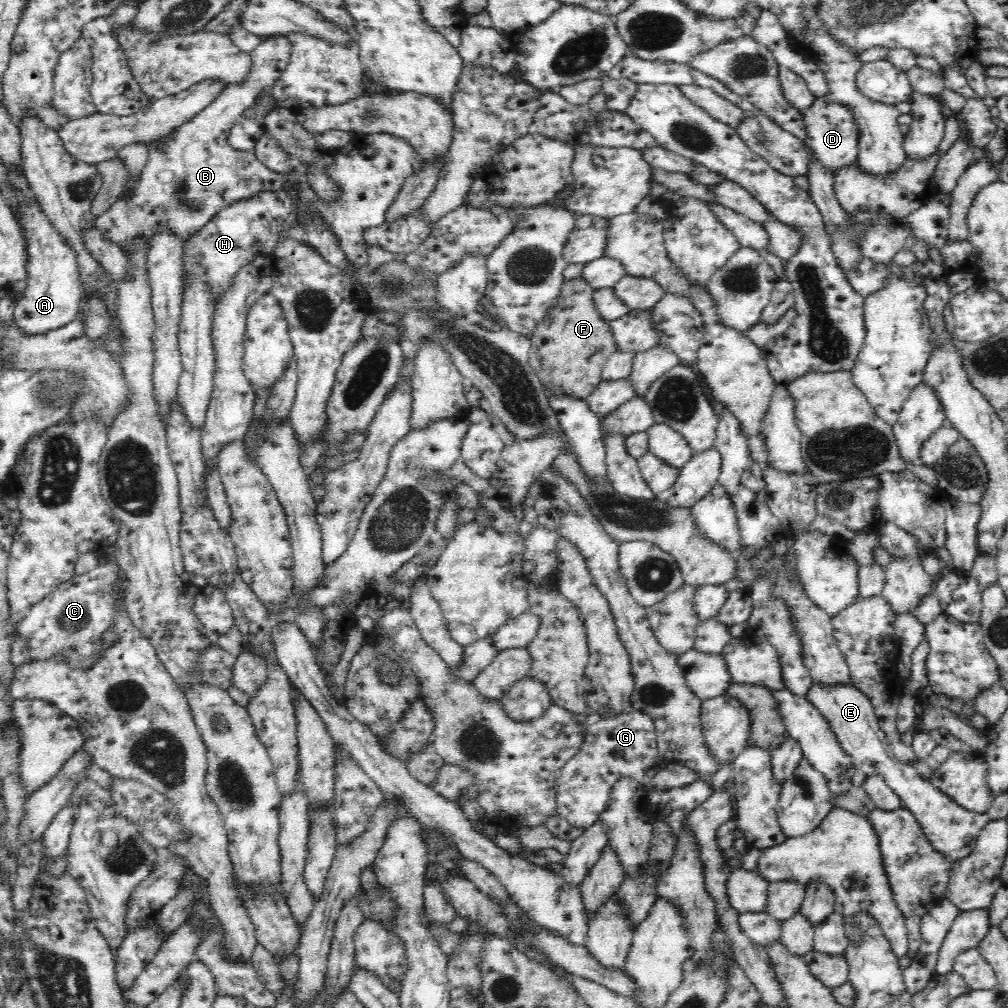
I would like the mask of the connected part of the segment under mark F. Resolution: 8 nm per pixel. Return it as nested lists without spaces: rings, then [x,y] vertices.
[[[583,275],[566,280],[560,291],[560,300],[549,310],[544,320],[533,332],[529,363],[545,388],[549,388],[554,394],[564,393],[564,395],[586,400],[594,388],[603,381],[602,371],[607,358],[618,350],[610,323],[604,320],[597,311],[594,302],[596,291],[596,288],[590,286],[590,283],[583,279]]]

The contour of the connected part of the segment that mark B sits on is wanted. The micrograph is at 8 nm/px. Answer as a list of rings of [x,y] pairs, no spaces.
[[[284,35],[266,37],[258,45],[250,52],[252,67],[242,82],[227,84],[212,101],[212,104],[201,110],[192,120],[181,124],[175,133],[163,142],[163,145],[156,147],[156,143],[148,144],[149,159],[136,188],[133,190],[132,198],[128,202],[127,200],[118,200],[94,222],[95,227],[108,240],[121,247],[136,236],[143,236],[149,242],[152,238],[152,232],[160,224],[167,224],[167,227],[175,232],[180,240],[184,241],[188,238],[188,234],[197,233],[210,222],[212,216],[218,214],[222,208],[228,207],[232,202],[254,197],[264,190],[279,192],[282,188],[280,173],[272,172],[272,169],[262,164],[254,151],[236,150],[228,140],[232,127],[244,116],[244,110],[253,105],[258,94],[270,90],[289,64],[292,45]]]

